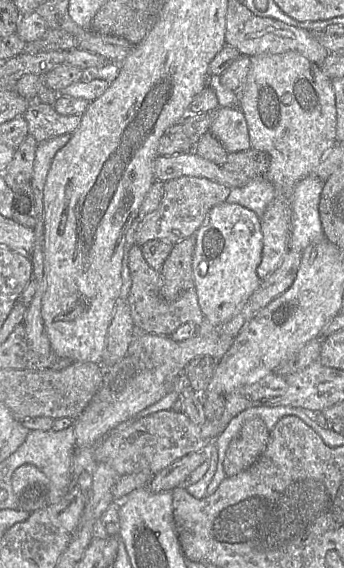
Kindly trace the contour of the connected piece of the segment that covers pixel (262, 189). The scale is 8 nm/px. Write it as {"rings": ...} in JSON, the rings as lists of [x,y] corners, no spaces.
{"rings":[[[263,176],[252,178],[252,181],[246,185],[231,189],[226,202],[248,208],[260,218],[274,197],[273,184]]]}

